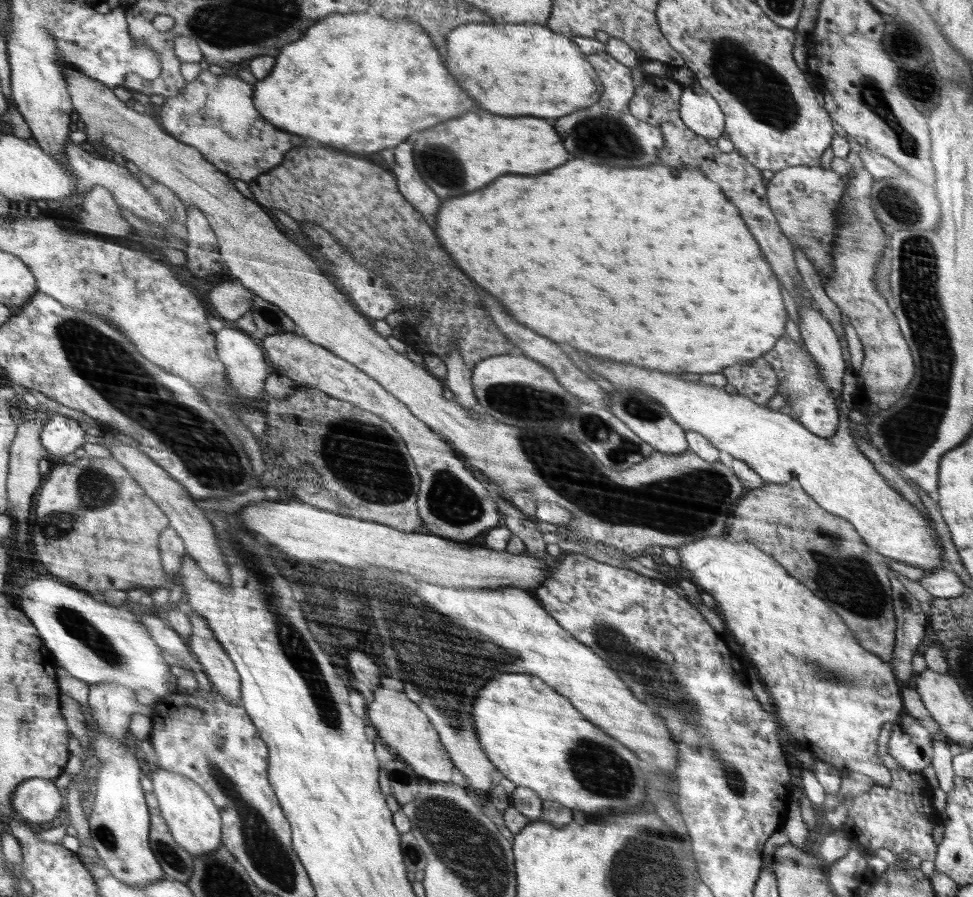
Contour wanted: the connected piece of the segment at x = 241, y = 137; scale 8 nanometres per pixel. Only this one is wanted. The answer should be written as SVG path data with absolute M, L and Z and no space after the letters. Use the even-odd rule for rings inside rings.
M202 70L197 78L187 83L187 87L182 94L168 98L168 101L158 108L158 118L165 127L165 131L173 135L176 139L184 141L186 144L199 148L208 160L212 161L218 168L223 169L234 180L243 180L249 183L258 175L264 175L271 168L283 162L288 151L300 146L304 140L296 134L282 132L268 124L266 117L258 111L254 103L255 87L250 85L230 71L226 76L218 77L212 72Z

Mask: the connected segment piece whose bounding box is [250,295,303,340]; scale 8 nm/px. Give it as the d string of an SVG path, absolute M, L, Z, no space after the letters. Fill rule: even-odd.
M258 295L253 296L250 312L258 329L254 334L257 340L274 333L292 332L303 336L298 325L283 310Z

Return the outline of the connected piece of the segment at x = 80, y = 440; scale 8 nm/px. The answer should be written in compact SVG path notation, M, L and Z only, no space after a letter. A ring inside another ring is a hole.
M59 413L52 414L41 435L43 445L51 454L50 460L54 456L64 458L88 442L88 432L80 426L80 422Z

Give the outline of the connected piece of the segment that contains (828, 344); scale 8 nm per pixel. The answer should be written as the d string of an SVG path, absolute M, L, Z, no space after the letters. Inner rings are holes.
M800 305L797 309L803 346L819 366L824 384L829 386L835 399L840 400L842 376L846 370L842 350L840 350L840 340L836 332L830 328L829 320L822 315L822 312L808 305Z

